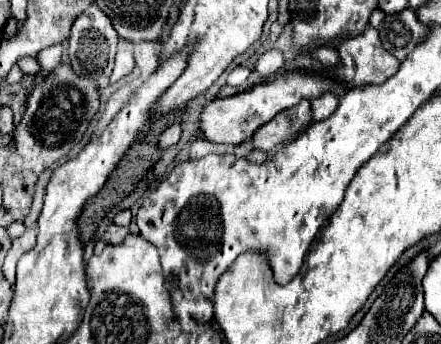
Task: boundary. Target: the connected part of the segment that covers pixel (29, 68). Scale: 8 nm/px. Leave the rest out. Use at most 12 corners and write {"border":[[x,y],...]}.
{"border":[[31,56],[19,58],[19,68],[25,74],[37,74],[39,62]]}

